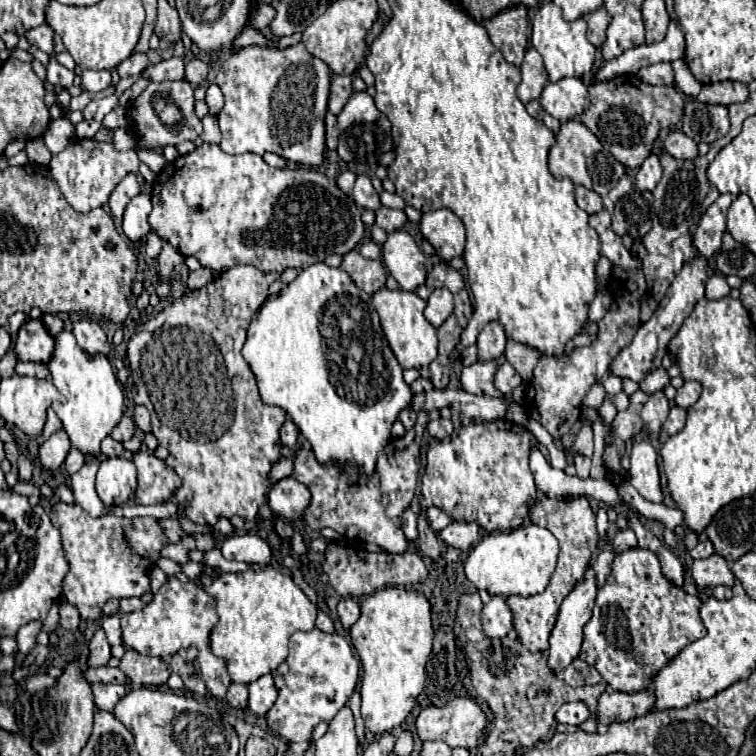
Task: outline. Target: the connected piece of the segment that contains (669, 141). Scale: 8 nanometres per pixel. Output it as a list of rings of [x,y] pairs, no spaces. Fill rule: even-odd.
[[[669,131],[663,145],[665,151],[671,153],[675,159],[697,157],[697,143],[691,137],[687,137],[683,131]]]

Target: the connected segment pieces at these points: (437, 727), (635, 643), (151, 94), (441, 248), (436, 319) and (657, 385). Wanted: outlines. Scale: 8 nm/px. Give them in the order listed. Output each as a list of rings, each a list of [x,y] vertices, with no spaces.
[[[455,697],[441,707],[425,707],[415,719],[415,733],[421,741],[445,741],[449,747],[477,749],[487,727],[487,717],[477,701],[469,697]]]
[[[629,549],[613,561],[607,583],[599,589],[593,617],[585,625],[581,659],[595,667],[603,681],[621,693],[649,689],[653,677],[683,647],[707,635],[699,617],[701,599],[673,585],[649,549]]]
[[[187,81],[149,83],[147,89],[131,103],[127,113],[139,137],[139,149],[159,149],[167,145],[177,147],[183,141],[195,141],[203,131],[201,119],[195,115],[193,87]]]
[[[451,209],[425,213],[421,219],[421,233],[435,247],[435,253],[441,259],[451,261],[453,257],[463,255],[465,227]]]
[[[435,289],[427,301],[425,319],[433,327],[441,327],[443,321],[453,313],[453,297],[449,289]]]
[[[663,367],[655,369],[655,373],[649,373],[649,375],[639,383],[641,391],[645,391],[647,395],[653,395],[653,393],[657,393],[657,391],[663,391],[665,385],[669,385],[669,375],[667,375],[667,371],[665,371]]]

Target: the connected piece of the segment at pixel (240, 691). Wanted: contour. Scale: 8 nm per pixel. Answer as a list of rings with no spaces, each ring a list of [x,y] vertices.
[[[231,683],[229,691],[227,691],[227,701],[231,707],[247,707],[247,687],[239,685],[239,683]]]

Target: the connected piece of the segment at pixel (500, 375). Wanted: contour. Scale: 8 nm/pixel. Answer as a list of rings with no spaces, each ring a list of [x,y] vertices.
[[[501,361],[497,367],[497,373],[495,373],[495,387],[509,397],[513,393],[513,389],[519,385],[521,385],[519,373],[507,361]]]

